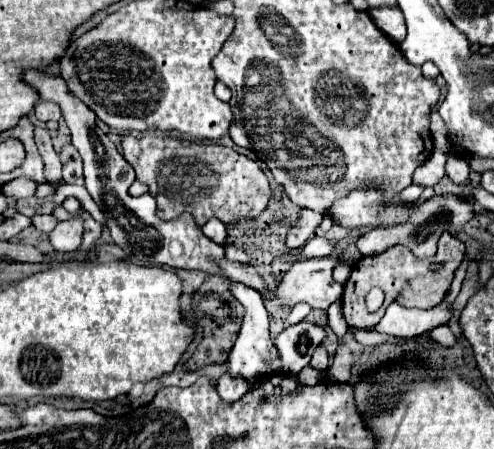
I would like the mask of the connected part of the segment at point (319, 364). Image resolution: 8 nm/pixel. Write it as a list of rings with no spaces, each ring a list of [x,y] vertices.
[[[322,345],[314,351],[310,365],[312,365],[314,369],[318,369],[318,371],[326,371],[326,369],[328,369],[328,353],[326,353],[326,349],[324,349]]]

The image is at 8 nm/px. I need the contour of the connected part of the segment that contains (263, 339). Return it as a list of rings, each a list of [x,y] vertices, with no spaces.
[[[234,283],[232,293],[246,307],[246,317],[244,317],[244,323],[242,323],[242,331],[240,331],[240,335],[236,339],[236,345],[232,347],[230,357],[228,357],[228,373],[238,375],[238,377],[248,377],[248,381],[250,381],[250,379],[262,377],[266,373],[266,359],[270,363],[276,357],[276,347],[274,347],[272,339],[270,339],[268,313],[266,313],[262,295],[258,291],[254,291],[254,289],[242,285],[242,283]]]

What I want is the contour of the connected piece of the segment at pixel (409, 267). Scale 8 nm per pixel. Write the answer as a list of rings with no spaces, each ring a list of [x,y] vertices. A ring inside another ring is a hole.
[[[442,233],[440,241],[438,241],[438,253],[432,259],[418,259],[410,253],[408,247],[402,247],[400,244],[380,255],[362,257],[358,263],[354,263],[352,273],[344,285],[344,293],[342,293],[344,319],[352,327],[374,329],[380,323],[380,319],[390,303],[400,303],[402,307],[416,307],[416,309],[434,307],[434,301],[442,301],[446,297],[450,283],[454,279],[454,271],[458,269],[462,259],[464,259],[464,243],[450,233]],[[432,263],[440,263],[442,267],[438,271],[430,271]],[[372,287],[380,287],[384,291],[384,305],[374,313],[370,313],[364,303],[366,293]]]

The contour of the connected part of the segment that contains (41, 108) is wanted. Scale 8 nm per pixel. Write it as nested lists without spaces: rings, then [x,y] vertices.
[[[38,101],[38,105],[34,107],[34,111],[36,111],[36,119],[42,121],[42,123],[46,123],[50,119],[58,121],[62,117],[60,107],[56,103],[52,103],[52,101]]]

